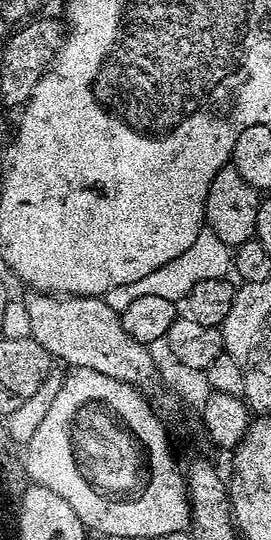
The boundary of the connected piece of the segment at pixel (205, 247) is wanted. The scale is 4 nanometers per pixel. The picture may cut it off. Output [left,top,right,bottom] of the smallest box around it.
[102,229,233,312]

